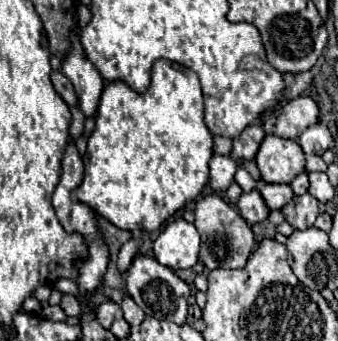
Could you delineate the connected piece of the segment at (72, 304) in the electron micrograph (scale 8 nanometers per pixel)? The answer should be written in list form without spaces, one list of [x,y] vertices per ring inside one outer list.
[[[62,294],[60,306],[66,312],[66,316],[78,316],[80,314],[80,304],[78,304],[76,296],[72,296],[72,294]]]

